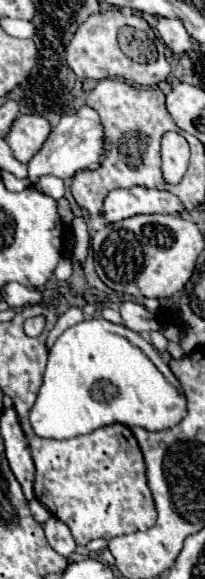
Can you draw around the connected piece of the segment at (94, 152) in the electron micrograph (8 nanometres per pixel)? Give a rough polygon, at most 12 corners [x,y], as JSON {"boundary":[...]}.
{"boundary":[[91,106],[61,116],[29,162],[29,180],[73,178],[105,158]]}

